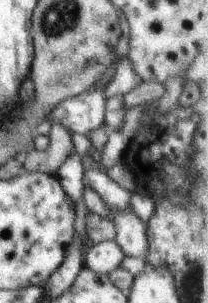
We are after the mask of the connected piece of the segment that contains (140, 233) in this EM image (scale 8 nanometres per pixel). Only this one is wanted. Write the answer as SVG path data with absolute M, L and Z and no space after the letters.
M111 209L113 213L113 223L116 229L116 242L123 250L123 253L127 257L140 257L146 259L148 250L148 231L146 225L139 221L139 217L133 213L130 209L127 211L115 211Z

